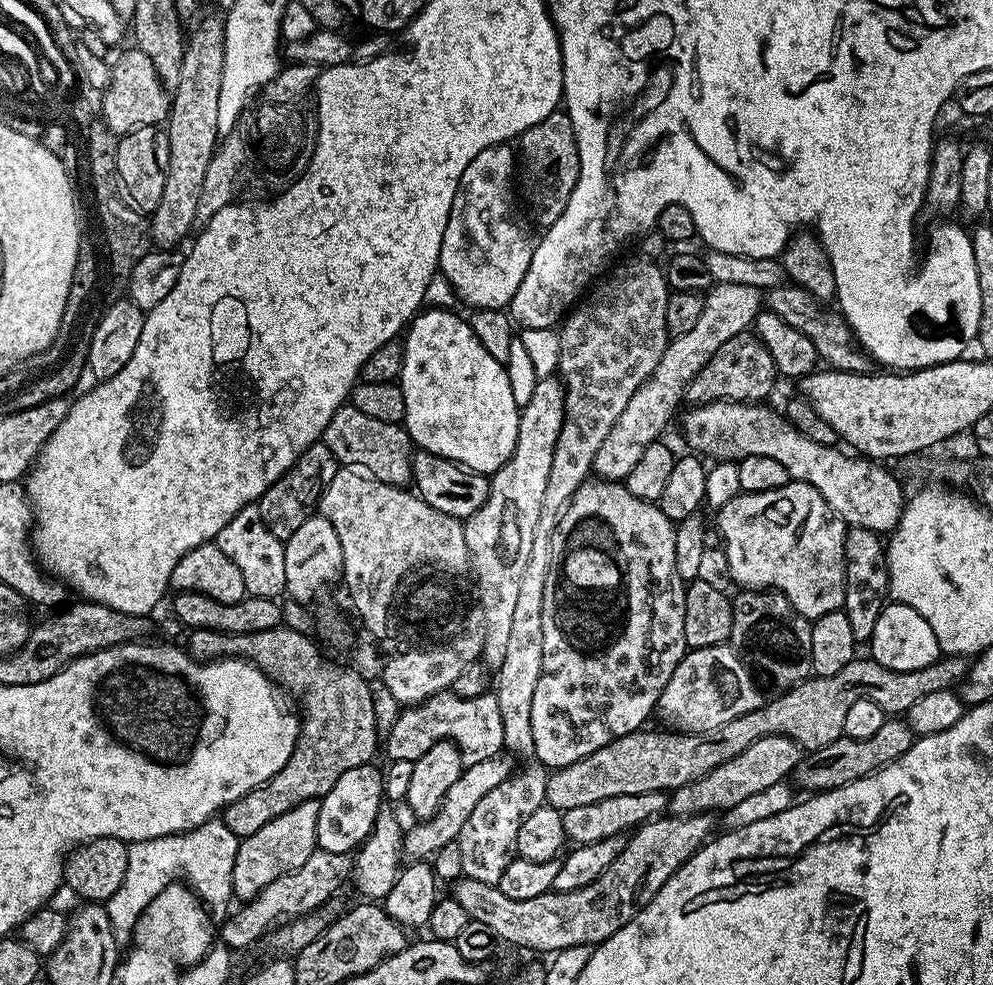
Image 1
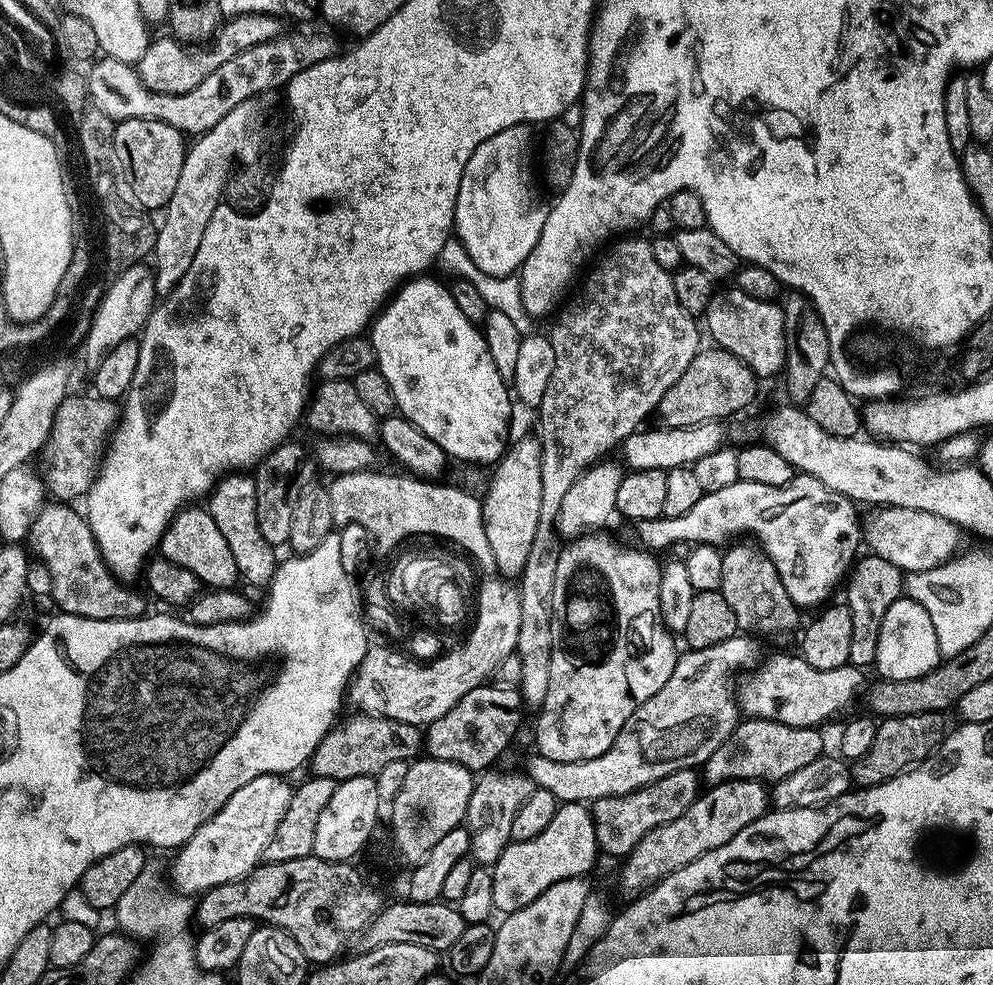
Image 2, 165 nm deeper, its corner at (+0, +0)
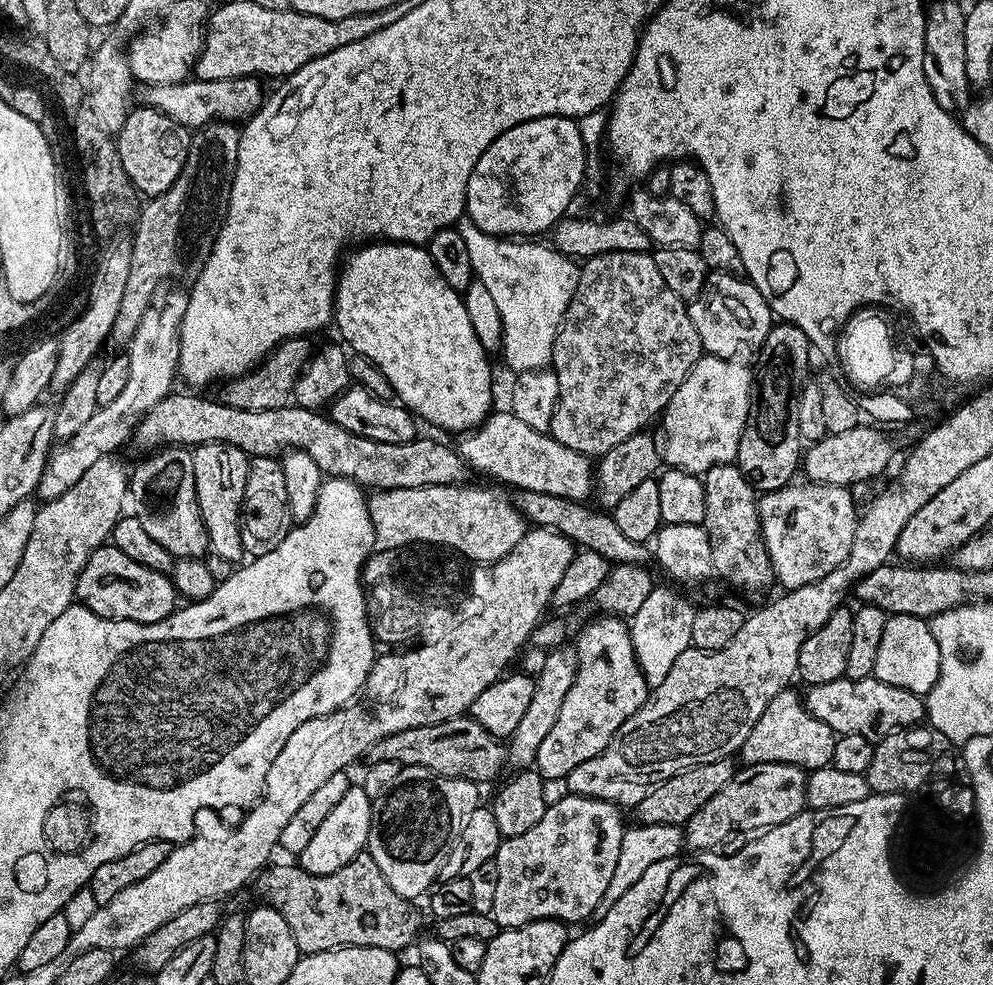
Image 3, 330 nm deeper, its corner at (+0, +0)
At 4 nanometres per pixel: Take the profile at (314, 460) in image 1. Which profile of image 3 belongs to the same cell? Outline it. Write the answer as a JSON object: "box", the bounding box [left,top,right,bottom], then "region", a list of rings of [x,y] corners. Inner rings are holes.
{"box":[240,456,294,557],"region":[[[254,456],[246,470],[246,490],[240,507],[242,546],[249,557],[270,554],[282,538],[294,527],[290,518],[290,498],[286,498],[286,477],[282,475],[280,460],[275,456]]]}

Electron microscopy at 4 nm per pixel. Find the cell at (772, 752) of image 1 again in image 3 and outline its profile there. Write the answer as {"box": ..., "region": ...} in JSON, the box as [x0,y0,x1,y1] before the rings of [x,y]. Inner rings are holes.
{"box":[738,686,837,770],"region":[[[789,686],[780,692],[766,706],[762,718],[754,722],[754,730],[750,730],[750,738],[742,742],[738,753],[744,764],[765,764],[766,762],[782,762],[793,764],[805,770],[826,768],[831,765],[837,733],[826,726],[826,722],[818,722],[818,718],[810,712],[803,702],[801,693]]]}

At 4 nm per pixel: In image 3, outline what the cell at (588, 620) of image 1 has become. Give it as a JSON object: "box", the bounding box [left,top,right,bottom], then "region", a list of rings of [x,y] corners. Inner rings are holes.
{"box":[534,615,650,782],"region":[[[617,615],[597,617],[576,636],[576,677],[565,690],[560,709],[551,717],[554,727],[538,746],[534,768],[548,782],[563,781],[574,766],[594,758],[650,695],[650,686],[634,654],[631,627]]]}

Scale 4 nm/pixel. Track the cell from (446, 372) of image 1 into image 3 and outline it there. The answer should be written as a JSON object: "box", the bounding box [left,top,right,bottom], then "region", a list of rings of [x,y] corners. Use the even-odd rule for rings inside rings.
{"box":[334,242,494,434],"region":[[[368,242],[357,247],[356,250],[357,252],[348,261],[347,259],[343,261],[336,282],[334,328],[340,331],[341,338],[339,339],[355,355],[365,356],[367,360],[374,362],[374,366],[378,366],[378,370],[386,374],[386,382],[390,382],[395,399],[423,423],[425,420],[426,423],[433,424],[436,428],[445,428],[448,432],[460,432],[459,434],[467,434],[472,429],[480,427],[494,408],[492,405],[492,368],[488,365],[489,353],[484,351],[482,342],[478,342],[478,334],[474,334],[474,326],[470,326],[470,314],[466,314],[463,295],[452,289],[446,282],[446,278],[442,278],[442,274],[438,274],[438,266],[434,266],[427,247],[399,242]]]}

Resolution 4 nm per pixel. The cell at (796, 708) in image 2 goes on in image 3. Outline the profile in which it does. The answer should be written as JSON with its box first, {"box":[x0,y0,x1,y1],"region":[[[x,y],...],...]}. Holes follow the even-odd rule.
{"box":[802,675,926,742],"region":[[[873,675],[861,680],[841,678],[834,682],[809,684],[806,691],[802,696],[806,707],[818,722],[826,722],[826,726],[840,736],[862,734],[875,742],[900,728],[917,727],[926,716],[925,697],[902,690],[902,686],[890,686],[890,682],[877,680]]]}

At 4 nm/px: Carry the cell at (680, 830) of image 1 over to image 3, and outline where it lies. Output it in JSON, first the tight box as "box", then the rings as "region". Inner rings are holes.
{"box":[682,762,806,850],"region":[[[782,762],[744,764],[694,818],[683,825],[682,831],[687,847],[692,850],[716,850],[735,832],[767,830],[794,818],[806,808],[805,769]],[[756,828],[756,829],[755,829]],[[692,847],[692,848],[691,848]]]}

